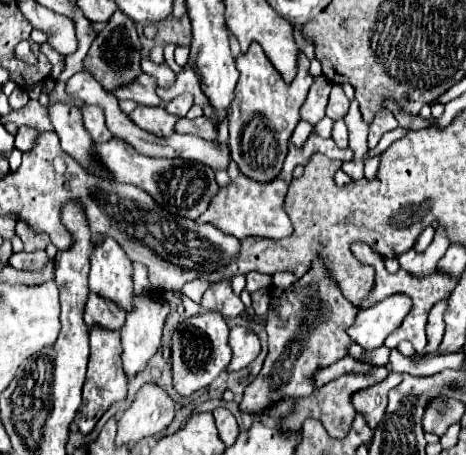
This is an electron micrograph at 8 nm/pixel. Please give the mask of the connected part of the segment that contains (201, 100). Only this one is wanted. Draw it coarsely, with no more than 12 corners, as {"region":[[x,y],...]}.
{"region":[[191,65],[177,75],[171,89],[159,87],[163,103],[191,93],[199,107],[209,107],[197,73]]}

